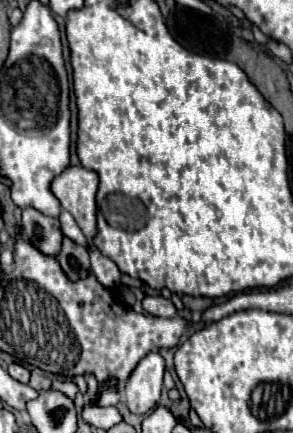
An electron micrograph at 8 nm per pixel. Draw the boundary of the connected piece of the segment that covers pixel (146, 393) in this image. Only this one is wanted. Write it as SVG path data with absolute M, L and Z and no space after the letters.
M149 352L133 370L125 384L127 406L133 414L151 412L161 396L165 362L159 352Z

